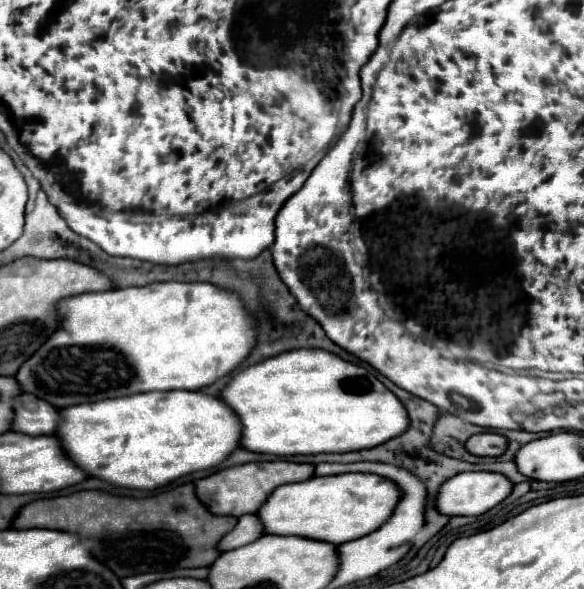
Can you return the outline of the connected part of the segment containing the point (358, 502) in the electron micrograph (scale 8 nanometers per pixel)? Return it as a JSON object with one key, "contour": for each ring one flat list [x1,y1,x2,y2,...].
{"contour":[[343,473,283,485,271,493,257,513,267,533,299,535,343,545,355,537,363,537,379,529,379,525,391,517,395,501,399,501,399,485,393,481,387,481,375,473]]}

